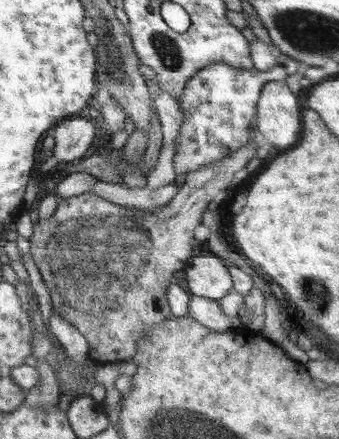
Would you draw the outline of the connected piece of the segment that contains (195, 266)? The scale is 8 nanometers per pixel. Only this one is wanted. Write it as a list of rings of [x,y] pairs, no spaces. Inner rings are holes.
[[[215,254],[191,257],[183,269],[194,296],[219,301],[233,290],[232,277],[222,258]]]

